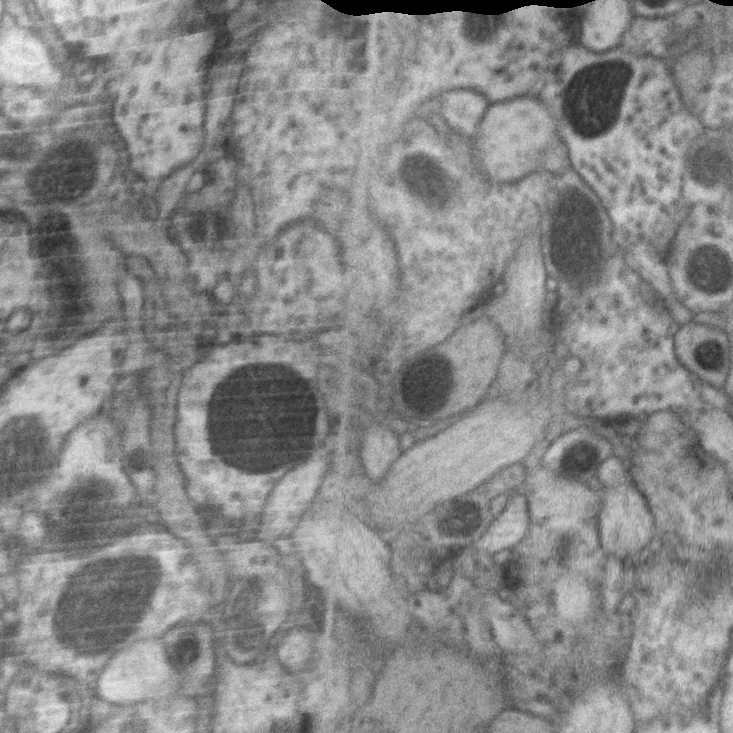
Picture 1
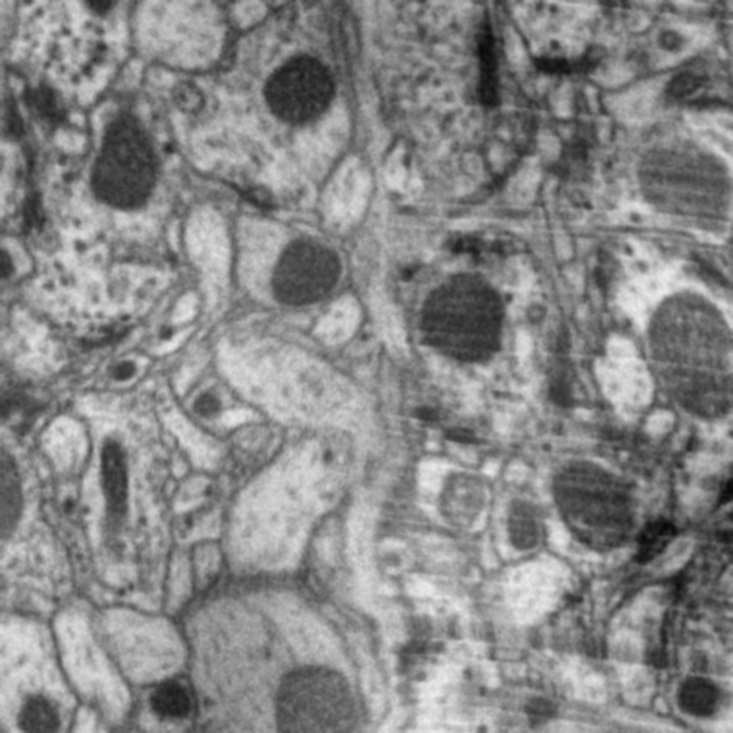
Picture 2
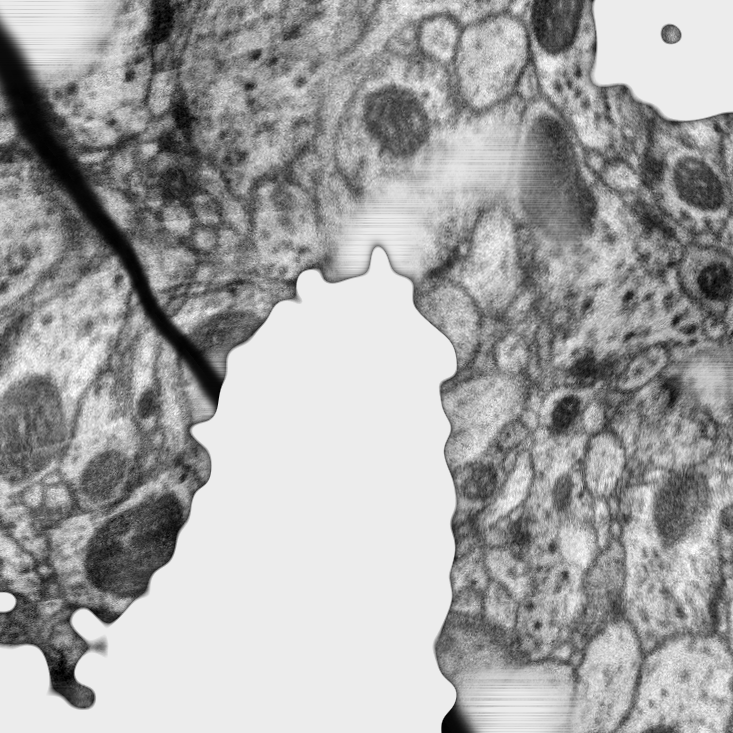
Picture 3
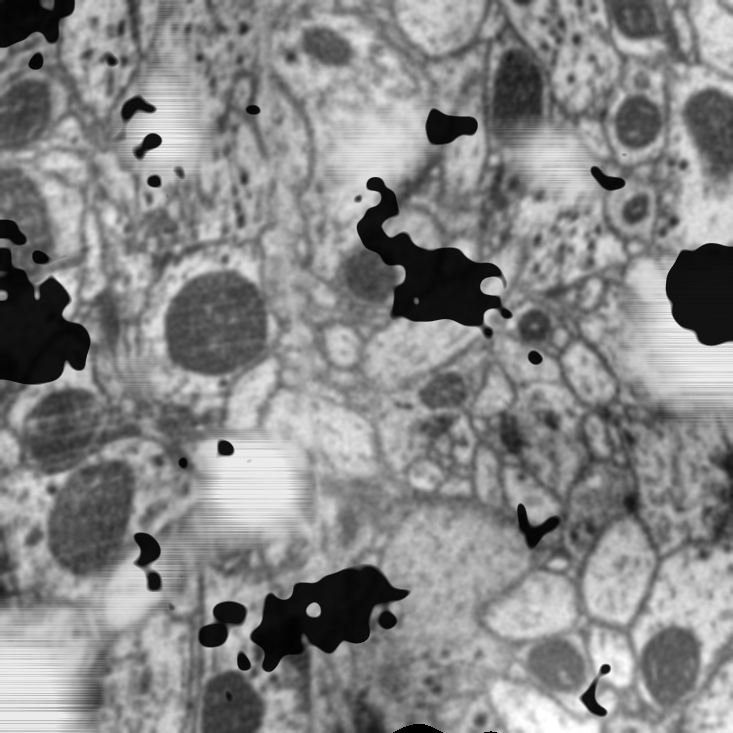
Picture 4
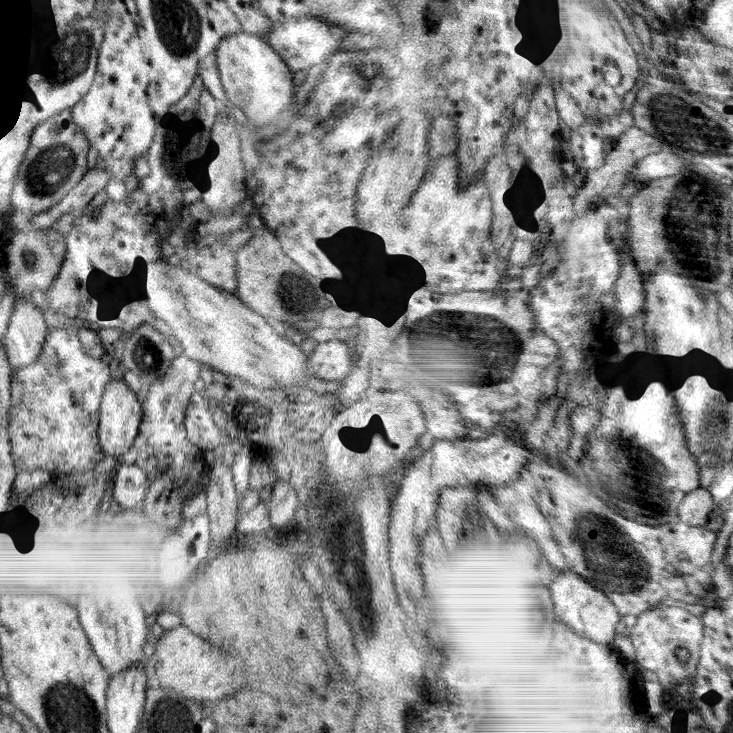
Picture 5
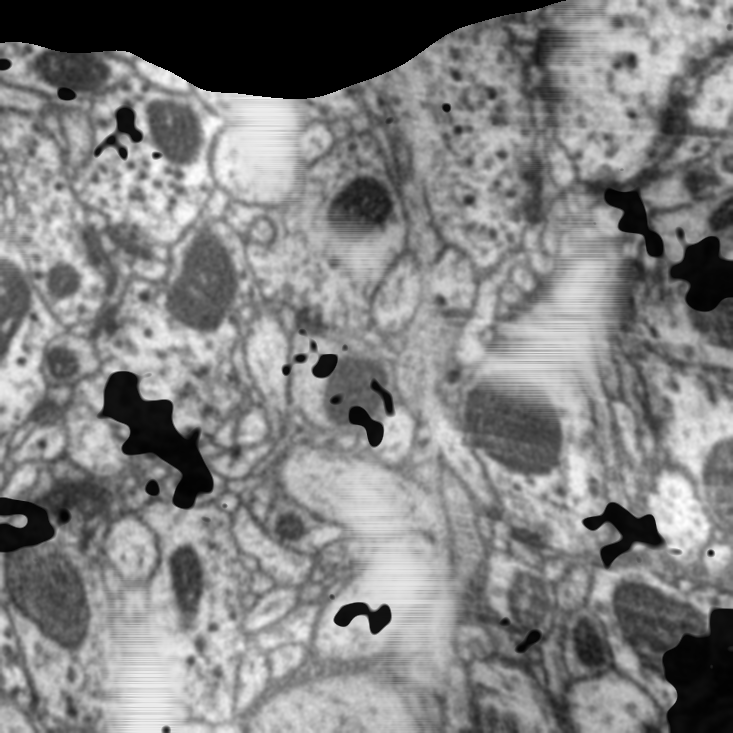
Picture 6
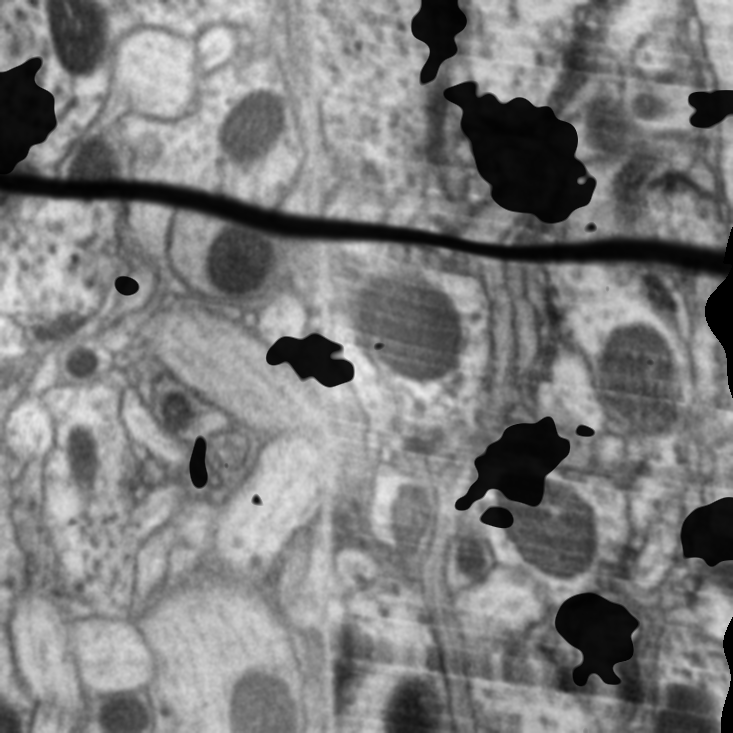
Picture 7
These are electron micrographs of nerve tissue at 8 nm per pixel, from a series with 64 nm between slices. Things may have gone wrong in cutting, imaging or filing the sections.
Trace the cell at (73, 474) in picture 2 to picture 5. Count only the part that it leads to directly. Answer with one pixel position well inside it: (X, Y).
(121, 412)

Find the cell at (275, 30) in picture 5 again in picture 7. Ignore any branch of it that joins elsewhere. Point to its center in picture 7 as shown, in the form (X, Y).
(217, 45)

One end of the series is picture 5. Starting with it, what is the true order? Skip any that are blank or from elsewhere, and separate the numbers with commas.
5, 4, 1, 3, 7, 6, 2

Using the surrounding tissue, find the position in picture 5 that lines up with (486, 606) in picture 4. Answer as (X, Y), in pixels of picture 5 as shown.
(226, 666)

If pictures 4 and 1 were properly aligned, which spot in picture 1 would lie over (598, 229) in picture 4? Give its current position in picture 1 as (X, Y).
(667, 366)

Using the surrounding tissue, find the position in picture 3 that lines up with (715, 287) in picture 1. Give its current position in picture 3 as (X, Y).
(709, 205)

